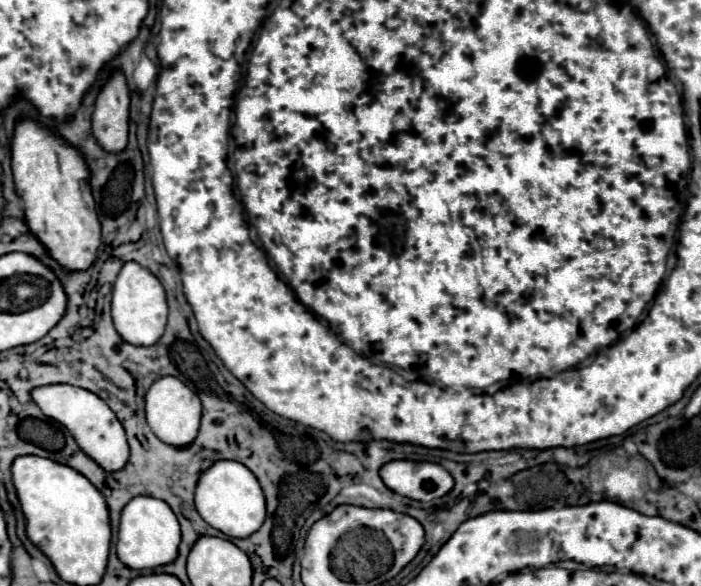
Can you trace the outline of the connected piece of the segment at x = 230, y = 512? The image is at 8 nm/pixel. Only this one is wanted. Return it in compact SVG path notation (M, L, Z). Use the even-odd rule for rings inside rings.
M217 461L211 469L207 469L207 473L203 473L195 491L195 507L211 527L235 539L247 539L253 535L267 515L265 495L257 477L237 461Z

